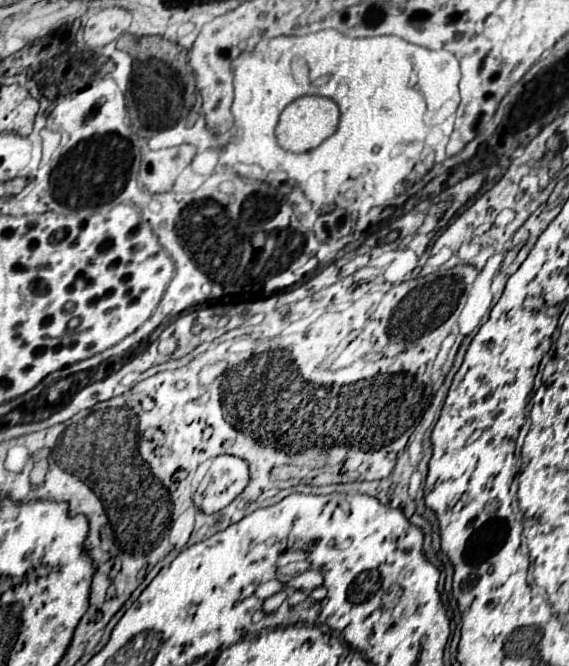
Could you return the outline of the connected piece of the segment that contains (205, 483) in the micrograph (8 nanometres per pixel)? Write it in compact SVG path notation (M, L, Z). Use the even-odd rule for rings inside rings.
M217 456L195 490L193 502L205 514L215 514L231 504L249 482L249 466L237 456Z

